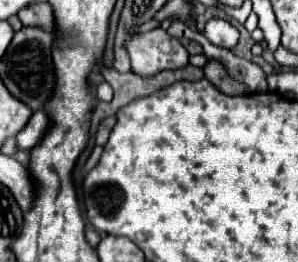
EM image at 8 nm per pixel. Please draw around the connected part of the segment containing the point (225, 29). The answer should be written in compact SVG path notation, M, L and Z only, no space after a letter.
M209 19L205 29L203 29L203 35L213 45L219 45L219 47L225 47L225 49L231 49L239 39L239 31L225 19Z

